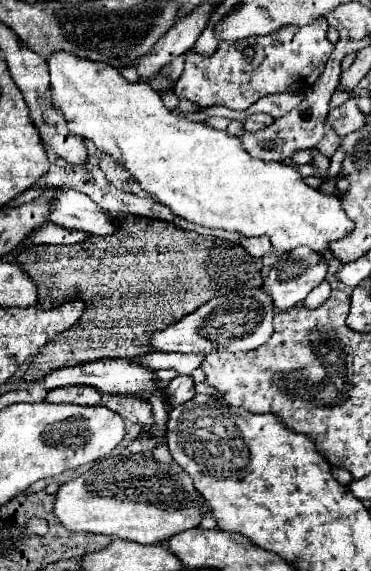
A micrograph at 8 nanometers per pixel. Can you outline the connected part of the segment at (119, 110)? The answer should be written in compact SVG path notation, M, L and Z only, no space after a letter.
M66 51L52 53L48 67L52 77L52 99L64 113L70 133L92 141L106 155L122 163L142 189L146 189L158 203L170 207L176 215L204 227L220 227L246 237L268 235L272 247L282 253L300 245L322 253L330 243L352 231L352 221L346 217L338 197L308 187L296 167L250 157L238 137L230 137L226 131L218 131L206 123L174 115L164 107L160 95L148 83L128 83L114 67L78 59Z

